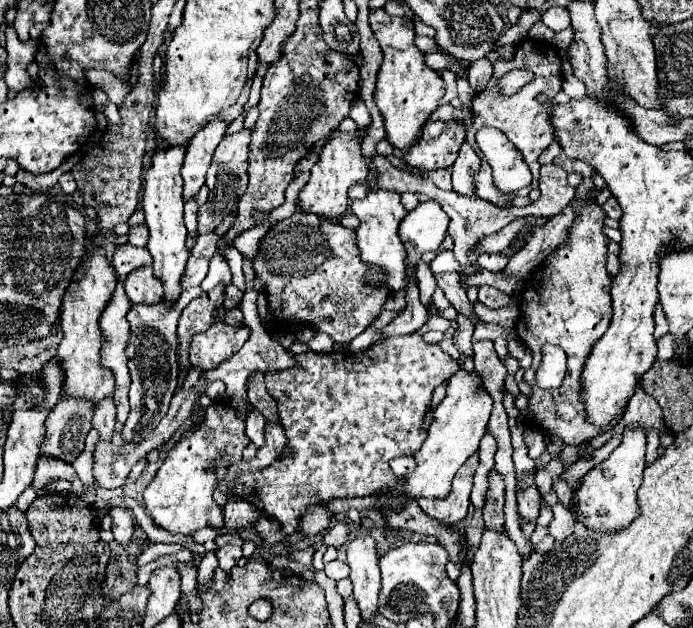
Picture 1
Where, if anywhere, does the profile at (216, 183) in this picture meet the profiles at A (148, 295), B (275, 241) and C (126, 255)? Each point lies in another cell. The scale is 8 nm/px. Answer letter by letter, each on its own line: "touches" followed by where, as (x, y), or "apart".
A: apart
B: apart
C: apart

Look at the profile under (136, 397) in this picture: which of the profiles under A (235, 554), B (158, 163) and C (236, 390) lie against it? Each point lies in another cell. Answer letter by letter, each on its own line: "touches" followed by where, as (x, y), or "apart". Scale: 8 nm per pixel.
A: apart
B: touches (175, 302)
C: apart

